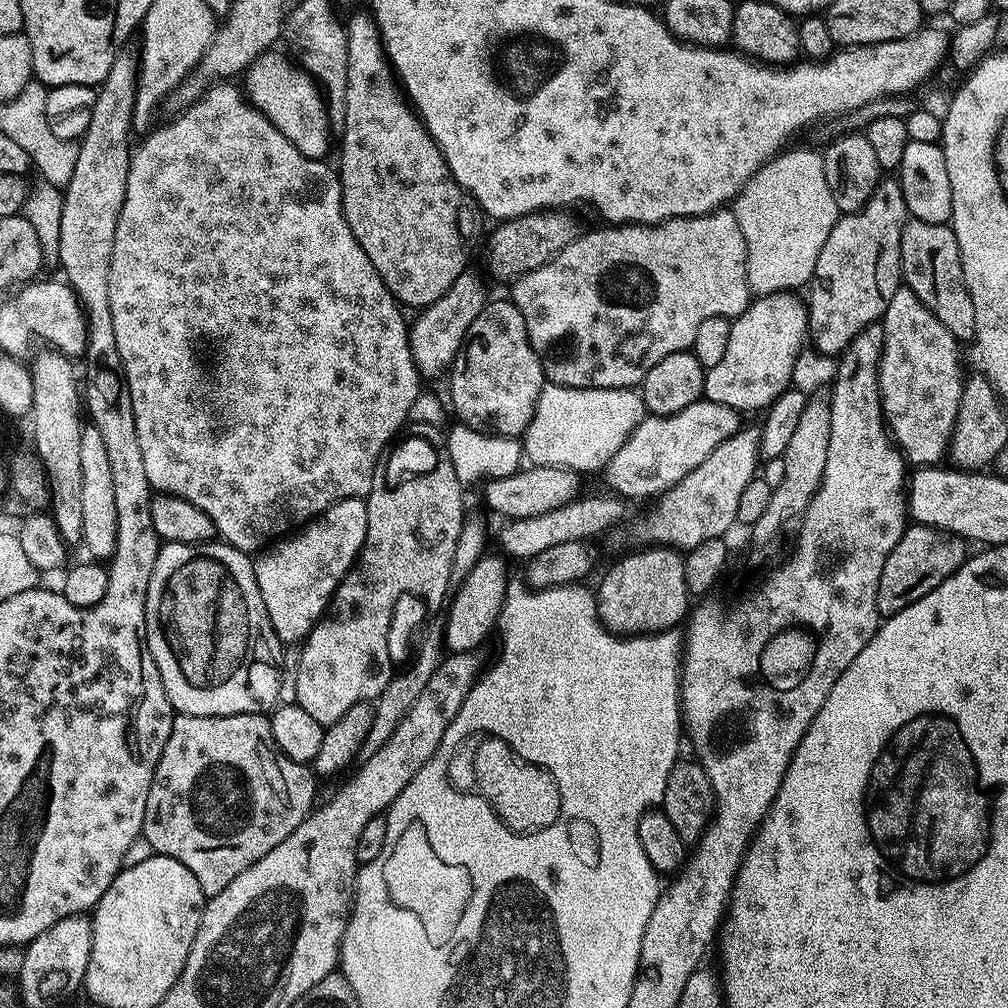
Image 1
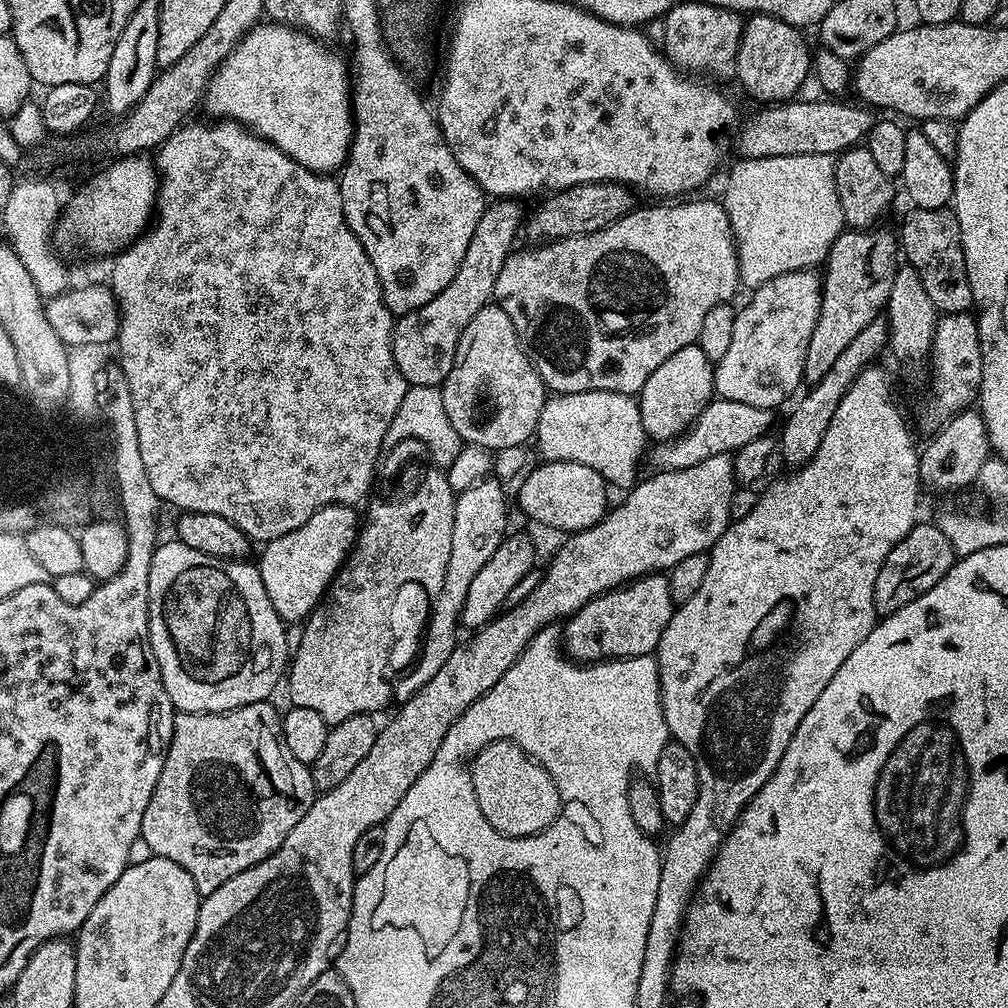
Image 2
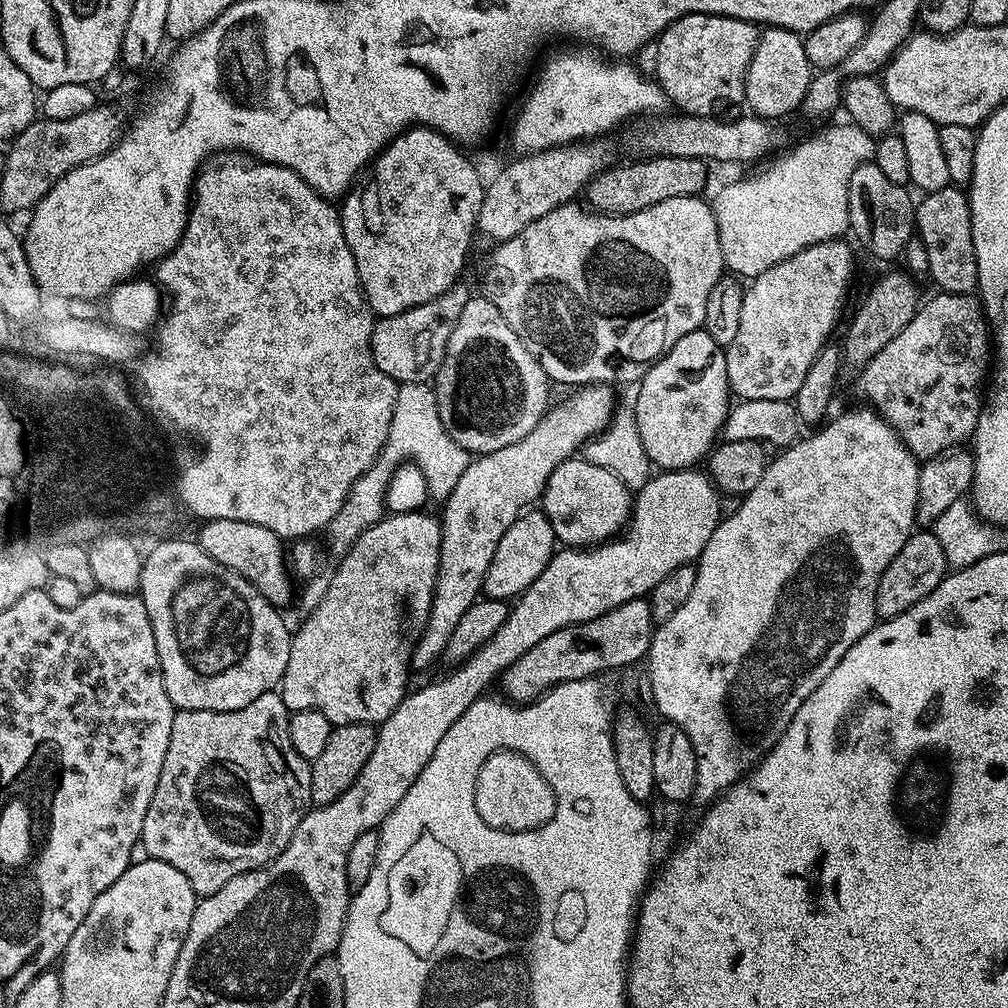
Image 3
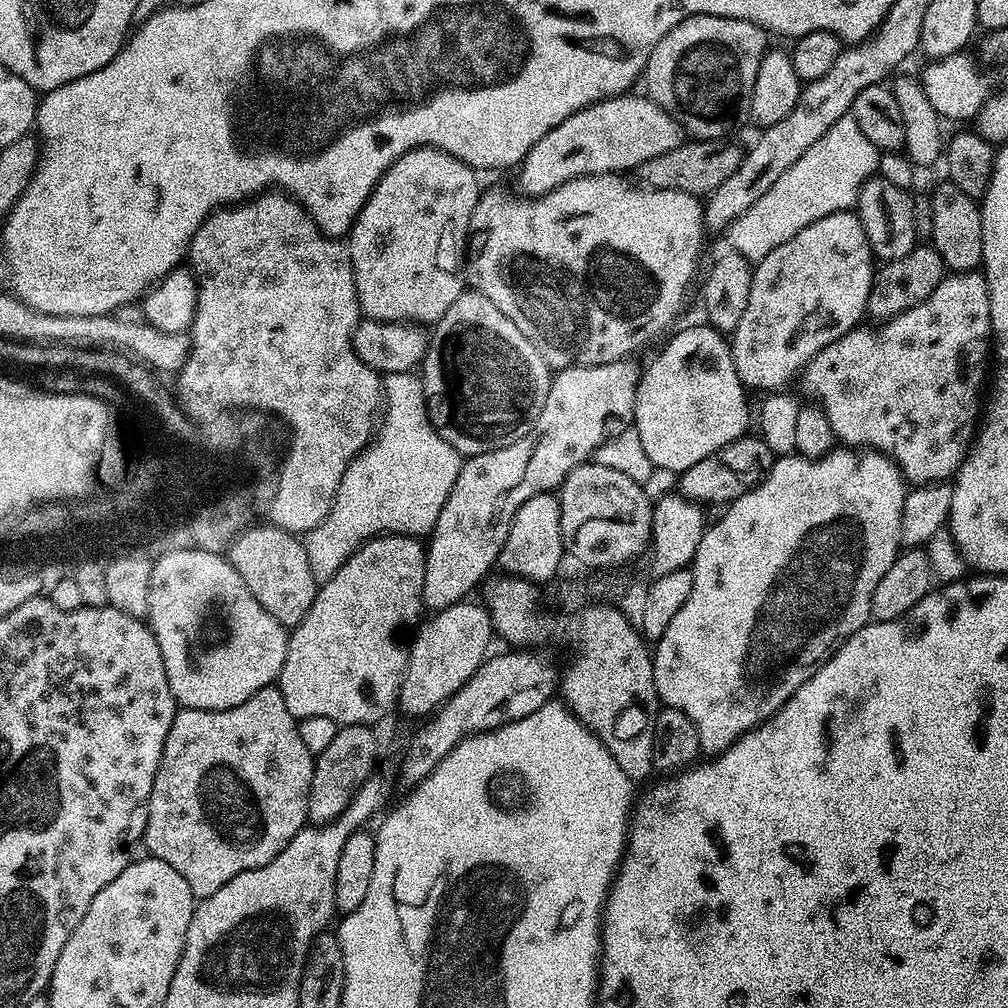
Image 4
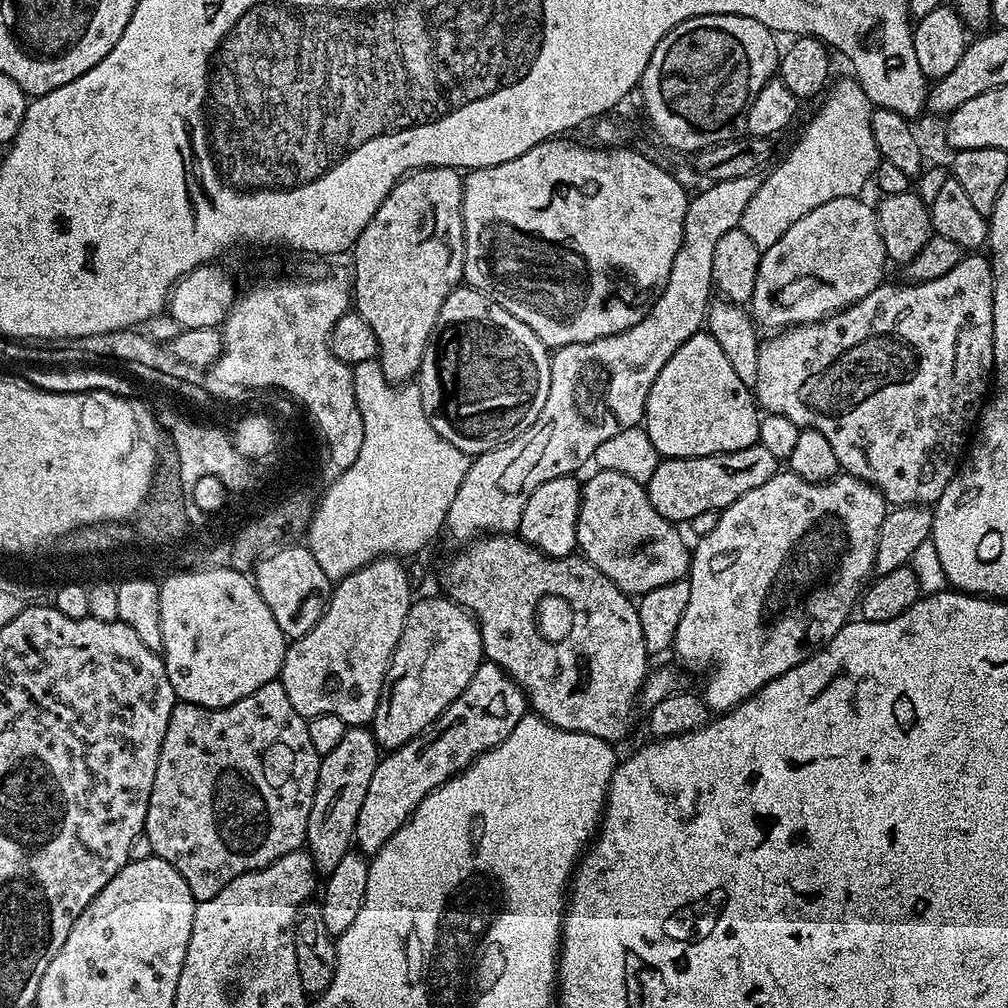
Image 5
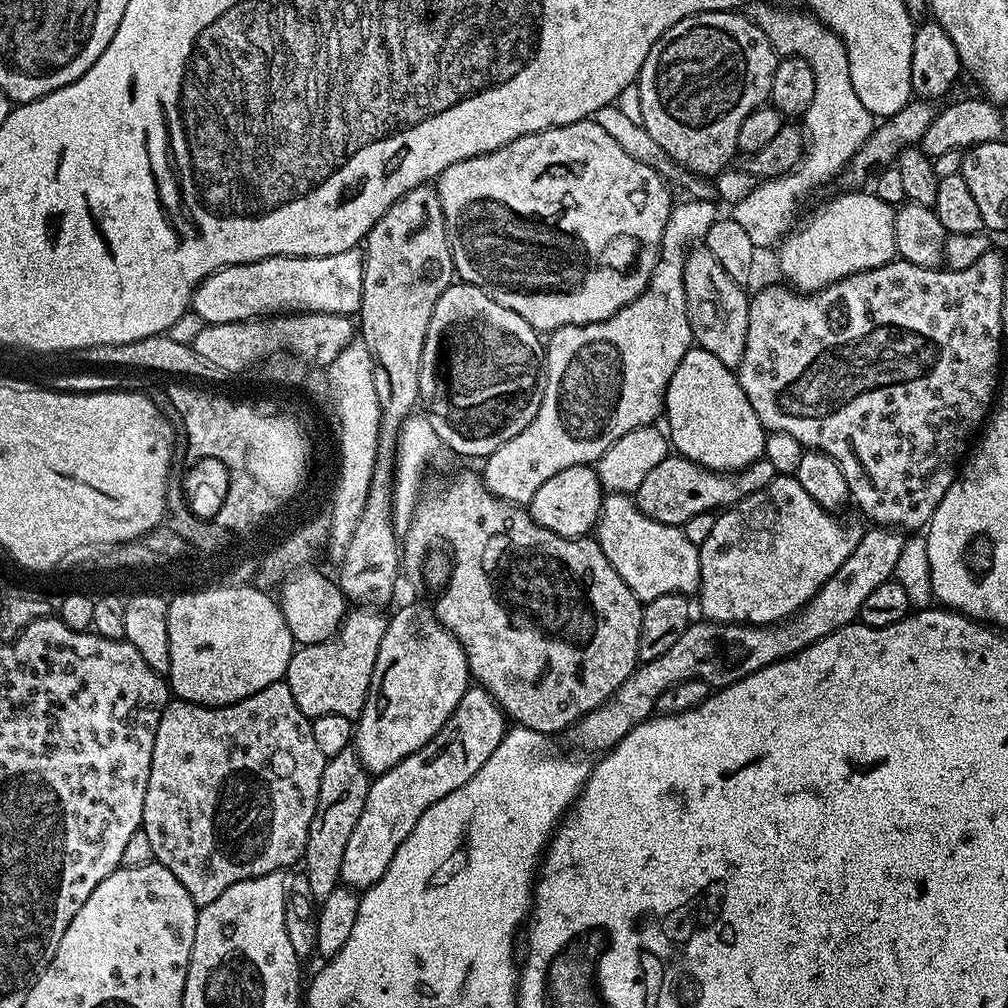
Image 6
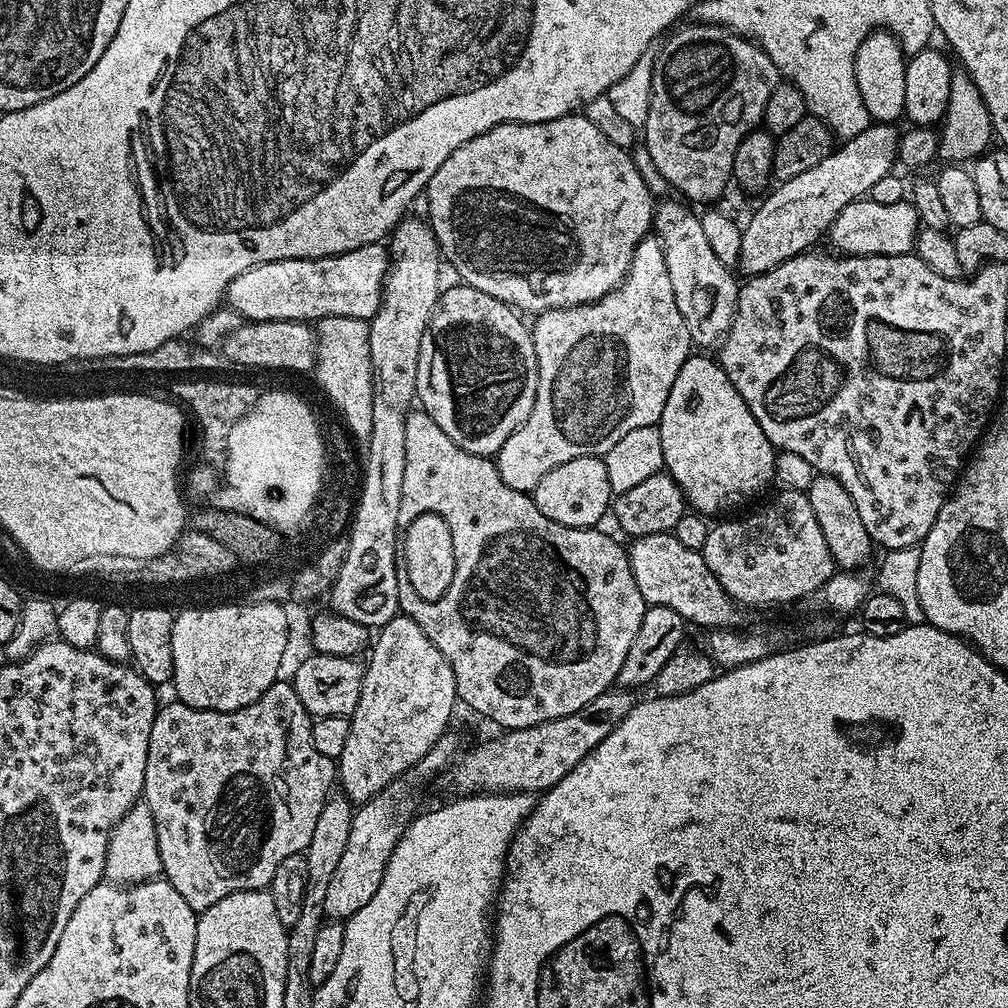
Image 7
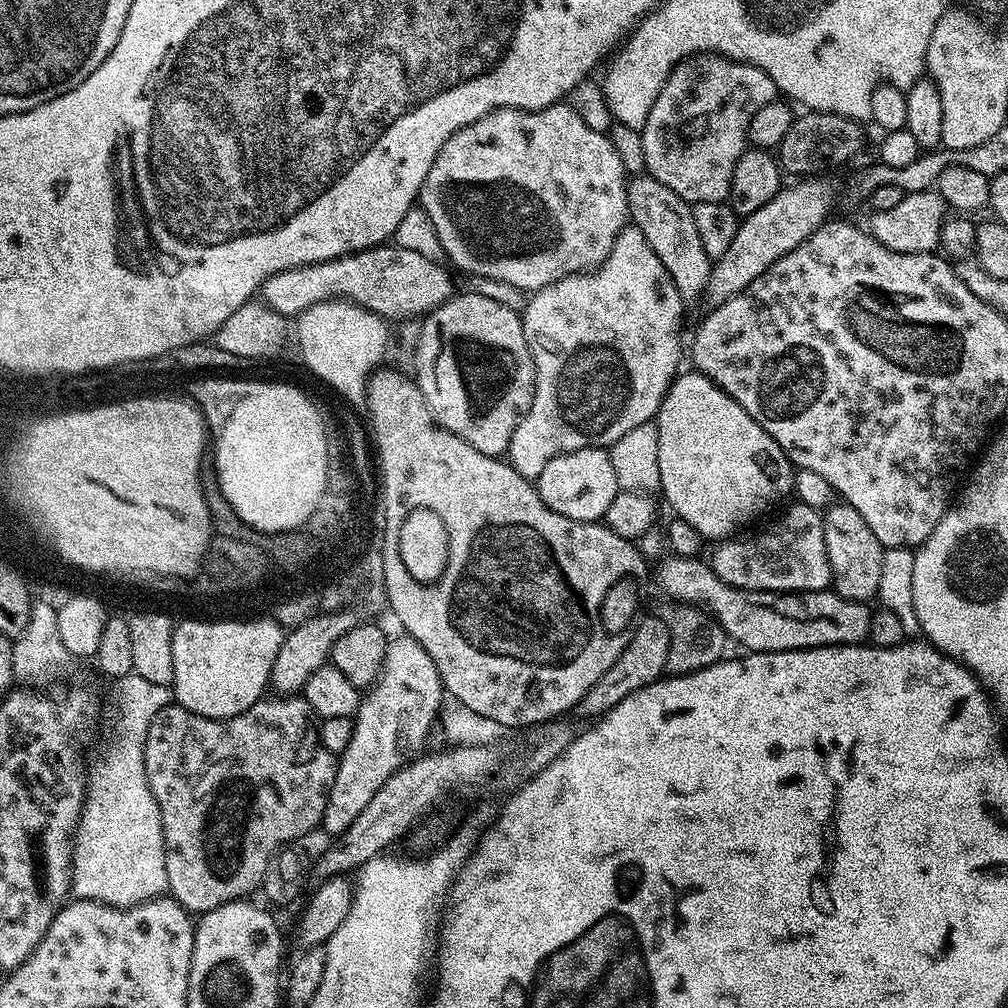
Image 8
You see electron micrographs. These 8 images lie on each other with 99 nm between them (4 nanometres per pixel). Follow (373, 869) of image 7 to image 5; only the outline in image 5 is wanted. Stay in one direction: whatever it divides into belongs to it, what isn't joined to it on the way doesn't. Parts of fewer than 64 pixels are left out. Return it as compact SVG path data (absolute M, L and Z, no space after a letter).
M481 663L466 688L452 702L433 724L424 732L420 732L401 748L389 751L381 759L374 770L374 778L370 778L370 786L366 790L366 798L362 802L362 810L358 810L358 822L354 844L361 853L375 854L384 843L407 822L414 810L436 788L441 788L445 782L460 772L465 772L483 752L497 748L503 740L512 733L514 726L529 711L528 697L497 664Z

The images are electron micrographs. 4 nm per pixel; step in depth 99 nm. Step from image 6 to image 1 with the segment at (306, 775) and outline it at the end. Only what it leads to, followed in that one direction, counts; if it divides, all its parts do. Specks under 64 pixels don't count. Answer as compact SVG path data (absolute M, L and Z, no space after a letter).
M258 712L230 714L229 716L176 714L172 717L170 738L166 738L162 758L158 758L154 778L150 782L150 794L146 798L146 818L142 836L149 840L155 855L169 856L182 862L182 866L186 866L186 870L190 870L190 874L194 874L194 878L198 878L198 886L202 886L205 897L222 894L222 890L226 890L226 886L230 886L230 882L234 882L234 878L238 878L238 874L242 874L242 870L254 866L254 862L258 862L258 858L266 858L266 854L270 854L270 850L274 850L274 846L278 846L278 842L286 842L286 838L290 838L290 834L294 834L294 830L307 818L309 812L313 811L314 805L317 803L316 783L318 783L317 777L309 765L294 762L290 758L286 758L286 754L282 754L282 750L278 750L272 733L272 721L267 715Z

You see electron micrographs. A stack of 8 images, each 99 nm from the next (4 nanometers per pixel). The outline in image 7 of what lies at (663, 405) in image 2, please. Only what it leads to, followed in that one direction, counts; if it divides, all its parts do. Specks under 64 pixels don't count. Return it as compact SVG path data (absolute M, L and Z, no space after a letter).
M708 354L700 355L704 356L689 356L678 370L658 427L668 475L684 491L689 509L712 518L715 512L731 513L731 508L773 483L778 452L719 363Z

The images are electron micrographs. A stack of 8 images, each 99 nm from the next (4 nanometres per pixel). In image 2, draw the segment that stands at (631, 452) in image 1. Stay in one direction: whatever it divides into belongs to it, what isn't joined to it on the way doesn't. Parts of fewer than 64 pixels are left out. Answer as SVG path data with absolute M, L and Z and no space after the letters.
M713 398L698 414L696 421L687 432L671 442L660 442L651 449L652 468L661 472L670 470L686 470L686 466L698 466L698 462L706 462L706 458L735 454L746 442L754 442L754 438L762 438L773 430L773 409L762 406L746 406L746 402L730 402Z

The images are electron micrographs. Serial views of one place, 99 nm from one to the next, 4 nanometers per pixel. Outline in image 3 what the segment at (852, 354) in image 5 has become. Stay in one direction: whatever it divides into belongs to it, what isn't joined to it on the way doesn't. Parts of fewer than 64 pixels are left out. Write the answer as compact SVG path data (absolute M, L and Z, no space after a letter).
M958 292L935 295L917 307L914 318L904 327L902 334L890 338L890 342L886 342L886 346L882 346L882 350L878 350L878 354L855 373L856 392L864 399L861 401L871 405L888 422L920 462L931 460L947 448L971 441L978 426L982 393L990 372L990 325L979 299Z

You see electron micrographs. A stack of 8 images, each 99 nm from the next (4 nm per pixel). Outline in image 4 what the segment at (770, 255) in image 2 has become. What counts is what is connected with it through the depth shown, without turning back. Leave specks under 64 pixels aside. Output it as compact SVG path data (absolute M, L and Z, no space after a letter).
M849 114L838 118L746 214L742 214L726 229L726 237L731 251L745 256L749 262L758 262L770 254L770 250L778 250L782 242L790 242L798 230L806 230L810 222L818 222L818 218L826 218L826 214L847 212L855 209L860 187L867 180L877 175L880 167L880 149L858 130L858 122Z

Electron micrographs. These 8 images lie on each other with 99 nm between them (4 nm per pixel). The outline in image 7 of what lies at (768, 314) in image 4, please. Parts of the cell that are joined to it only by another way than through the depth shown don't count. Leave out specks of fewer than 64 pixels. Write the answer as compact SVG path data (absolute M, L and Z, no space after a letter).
M861 198L850 202L832 223L826 236L837 253L845 256L906 256L916 247L918 217L907 199L894 202L894 206Z

